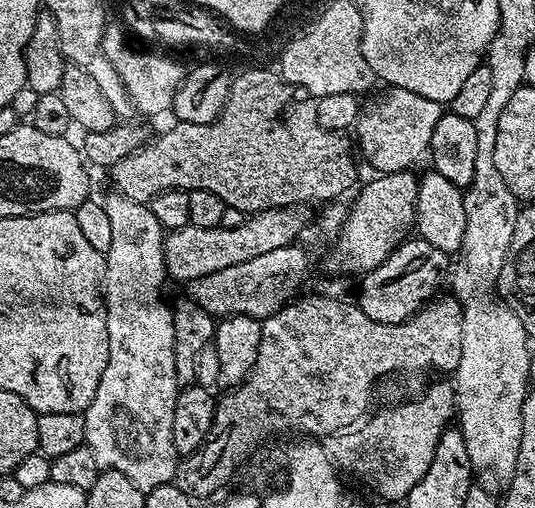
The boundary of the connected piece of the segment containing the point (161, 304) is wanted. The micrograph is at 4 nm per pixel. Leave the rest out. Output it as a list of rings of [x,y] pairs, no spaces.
[[[115,191],[109,192],[108,198],[103,198],[102,204],[106,215],[110,215],[110,251],[104,258],[104,288],[102,296],[104,298],[104,308],[108,310],[106,315],[106,335],[110,335],[110,359],[106,359],[106,371],[102,371],[102,383],[98,383],[98,391],[94,391],[94,399],[84,410],[84,422],[86,423],[85,442],[94,451],[94,459],[98,459],[101,470],[113,469],[122,471],[134,487],[142,490],[171,485],[176,480],[176,467],[178,464],[178,454],[174,447],[174,407],[176,406],[176,394],[178,392],[178,382],[174,371],[174,319],[172,318],[172,305],[164,302],[164,297],[160,294],[160,288],[166,282],[166,270],[164,268],[164,239],[166,231],[154,219],[154,211],[143,201],[135,201],[126,196],[125,193]]]

